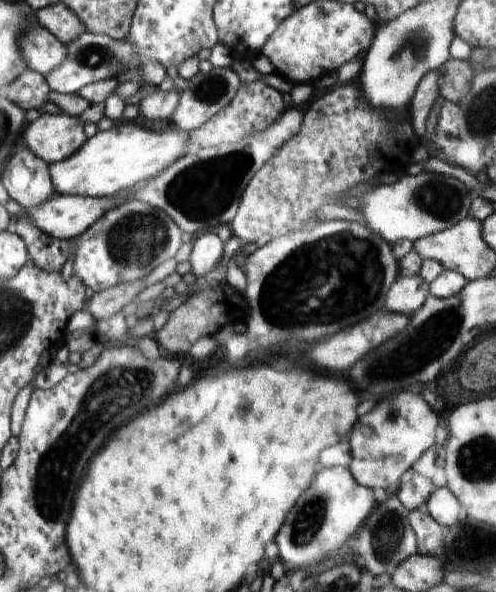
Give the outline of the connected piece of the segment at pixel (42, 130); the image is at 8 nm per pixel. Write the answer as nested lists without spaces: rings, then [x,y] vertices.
[[[38,113],[25,129],[27,149],[48,163],[59,163],[77,153],[88,140],[83,127],[85,121],[66,114]]]

